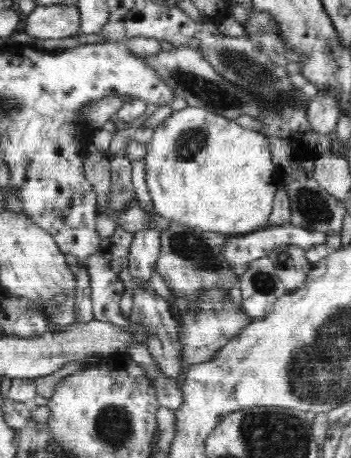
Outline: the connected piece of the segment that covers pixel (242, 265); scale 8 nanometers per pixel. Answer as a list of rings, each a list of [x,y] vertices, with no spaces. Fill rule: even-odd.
[[[290,222],[283,225],[269,225],[246,236],[234,236],[230,238],[230,242],[224,244],[222,255],[226,257],[234,274],[240,276],[247,271],[252,261],[266,257],[274,246],[296,245],[307,249],[324,245],[326,242],[329,242],[326,233],[294,226]]]

